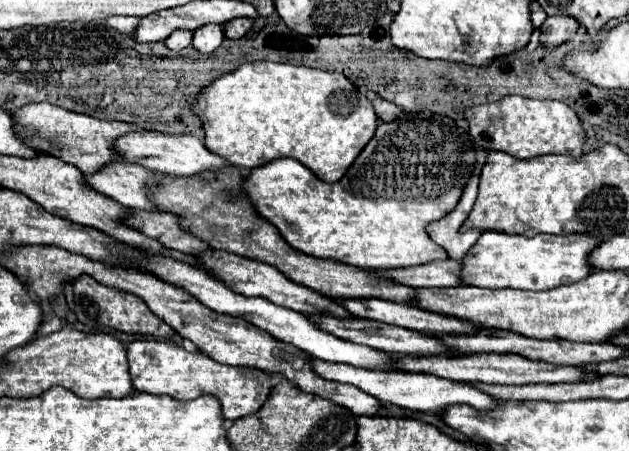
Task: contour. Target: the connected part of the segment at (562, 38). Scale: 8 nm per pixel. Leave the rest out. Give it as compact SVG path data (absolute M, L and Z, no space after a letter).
M548 16L544 24L540 26L540 42L546 44L548 48L554 48L562 42L568 42L572 34L578 30L578 22L574 22L572 16Z

